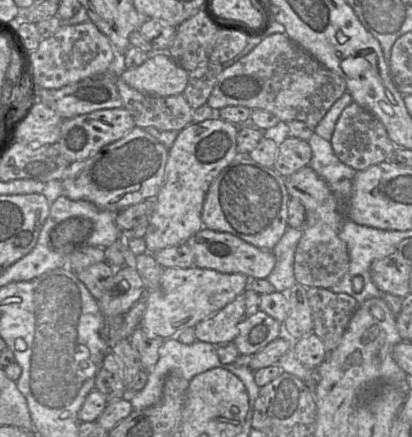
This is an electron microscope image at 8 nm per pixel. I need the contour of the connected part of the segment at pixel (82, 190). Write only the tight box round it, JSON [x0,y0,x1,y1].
[61,127,169,210]

